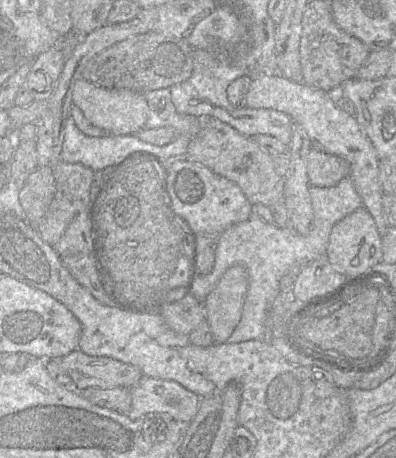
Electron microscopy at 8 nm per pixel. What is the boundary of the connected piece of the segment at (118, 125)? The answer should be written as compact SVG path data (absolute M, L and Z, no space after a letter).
M76 78L73 82L72 102L82 110L90 123L115 136L138 134L149 112L148 103L142 93L124 89L108 89L82 78Z

